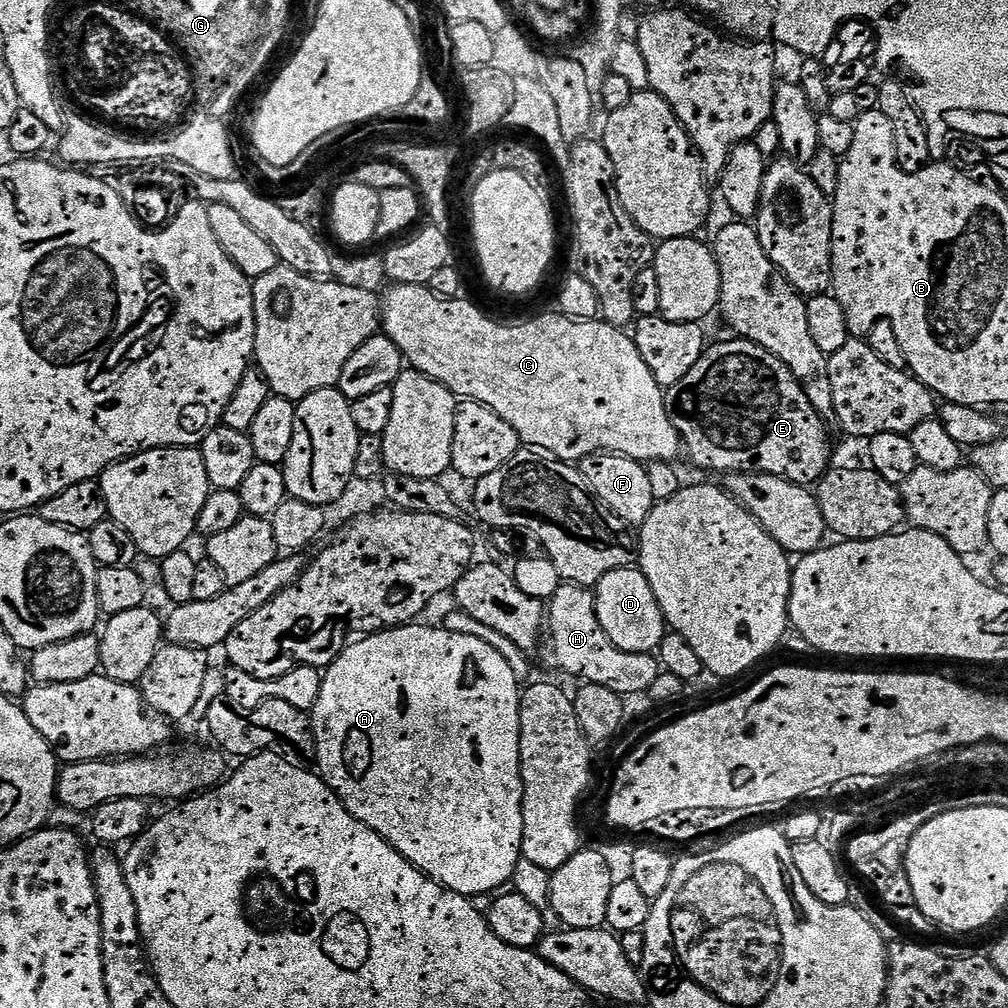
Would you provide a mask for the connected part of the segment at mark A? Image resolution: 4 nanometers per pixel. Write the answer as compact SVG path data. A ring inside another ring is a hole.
M413 622L395 628L385 628L383 632L373 632L365 635L363 638L353 639L351 643L340 651L340 657L328 665L327 668L323 669L322 675L324 681L322 682L322 694L318 694L318 702L312 707L310 713L314 738L316 739L315 767L318 769L319 775L323 776L329 786L336 791L336 797L343 802L346 810L350 810L350 814L354 814L354 818L358 818L358 822L370 826L370 830L374 830L390 846L394 846L398 850L398 854L402 854L408 859L418 871L426 873L431 880L438 881L444 888L449 888L469 898L477 898L476 896L484 896L487 892L493 891L492 893L495 893L497 890L503 889L511 881L515 866L517 866L522 857L520 850L522 846L522 798L524 797L522 774L520 773L520 693L522 686L515 680L514 673L509 663L506 662L506 658L498 650L493 648L493 646L473 636L454 634L450 630L443 628L443 626L427 628L426 625L420 623L424 622Z

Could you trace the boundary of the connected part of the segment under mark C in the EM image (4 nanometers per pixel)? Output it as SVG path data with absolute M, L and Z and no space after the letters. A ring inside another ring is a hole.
M398 284L389 287L388 297L382 300L382 332L398 346L405 361L415 371L434 378L442 386L446 386L457 398L477 400L480 404L490 406L494 414L498 414L520 435L521 445L537 449L549 456L557 456L560 460L579 462L586 456L593 456L595 452L617 452L619 456L629 456L631 460L651 462L654 460L675 461L676 455L681 455L682 441L680 432L672 425L666 414L664 405L665 389L655 380L651 368L643 361L642 354L636 348L633 337L627 331L616 328L612 324L605 324L603 319L571 320L566 315L540 316L537 320L528 320L525 324L499 324L491 320L480 308L475 308L465 298L444 299L422 284Z

